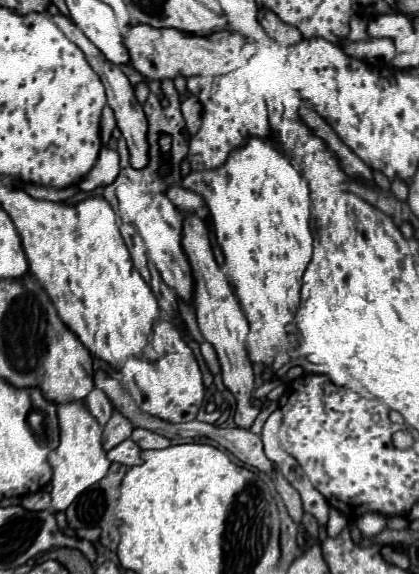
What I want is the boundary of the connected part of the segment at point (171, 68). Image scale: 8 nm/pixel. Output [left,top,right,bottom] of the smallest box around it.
[124,24,256,82]

